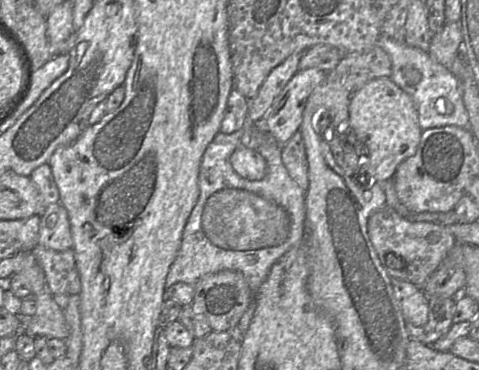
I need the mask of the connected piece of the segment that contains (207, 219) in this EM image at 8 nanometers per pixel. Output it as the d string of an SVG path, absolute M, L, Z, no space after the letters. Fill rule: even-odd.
M212 141L207 146L200 164L200 171L199 171L199 178L198 178L199 190L200 190L199 198L185 225L179 251L167 274L166 283L165 283L166 289L180 282L184 282L194 286L197 283L197 281L206 274L216 273L222 270L232 270L232 271L241 272L245 276L252 292L256 294L259 288L261 287L261 285L266 280L272 266L286 252L288 252L290 249L296 246L301 245L304 242L307 190L302 189L296 184L296 182L290 177L282 161L279 161L279 164L268 164L268 160L265 158L267 162L267 173L264 176L264 178L261 180L247 180L245 178L240 177L234 171L230 161L230 157L238 145L239 144L215 143L214 141Z

